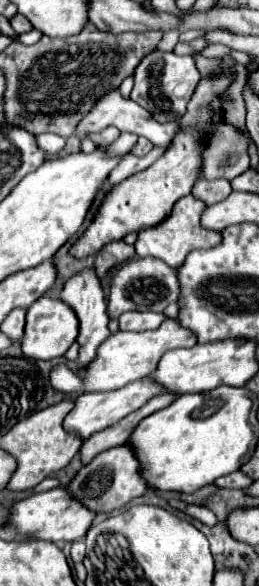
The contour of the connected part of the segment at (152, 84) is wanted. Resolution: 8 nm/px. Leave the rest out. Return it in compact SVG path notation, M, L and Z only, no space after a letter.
M152 52L148 54L134 72L134 88L130 98L146 108L154 120L170 122L186 112L186 104L200 80L200 72L194 66L192 56L176 56L174 52Z

